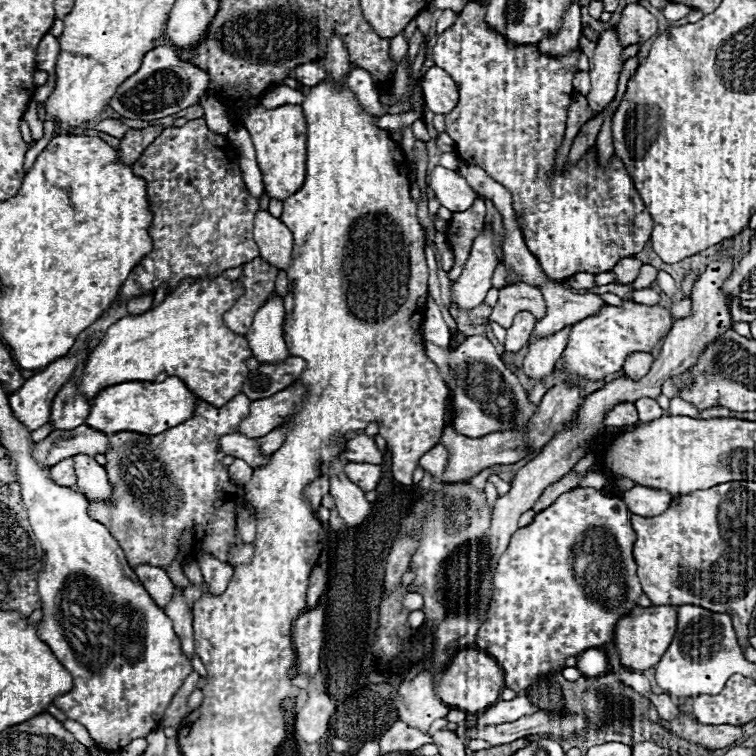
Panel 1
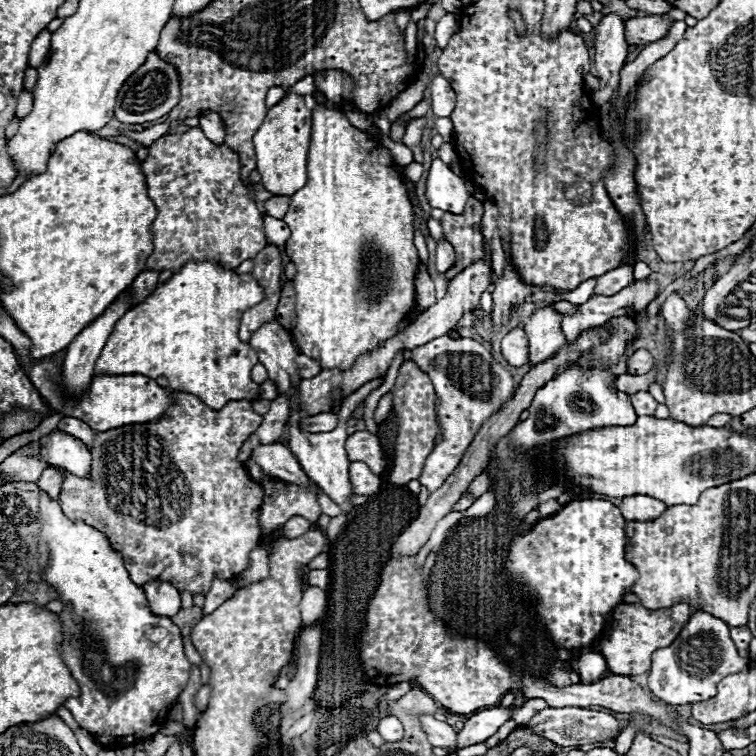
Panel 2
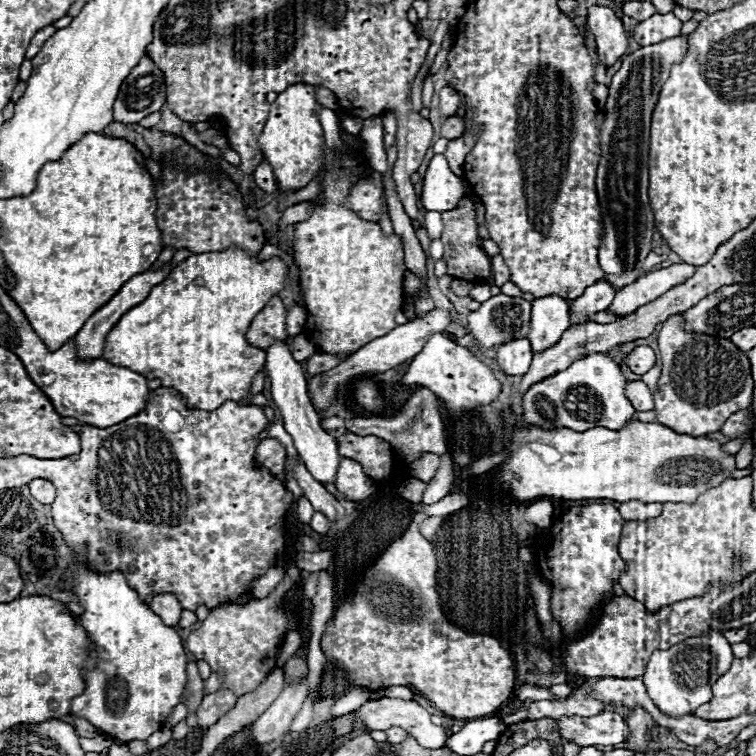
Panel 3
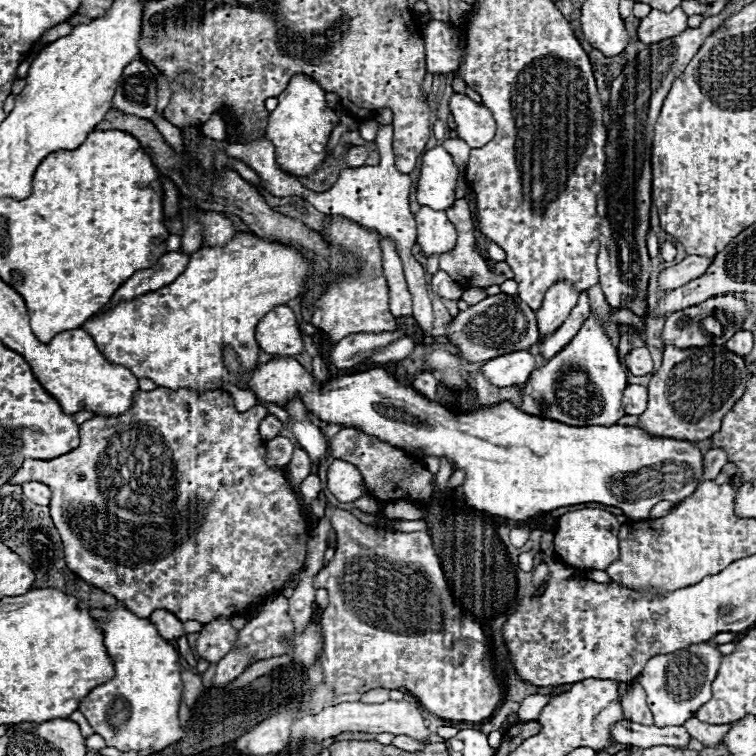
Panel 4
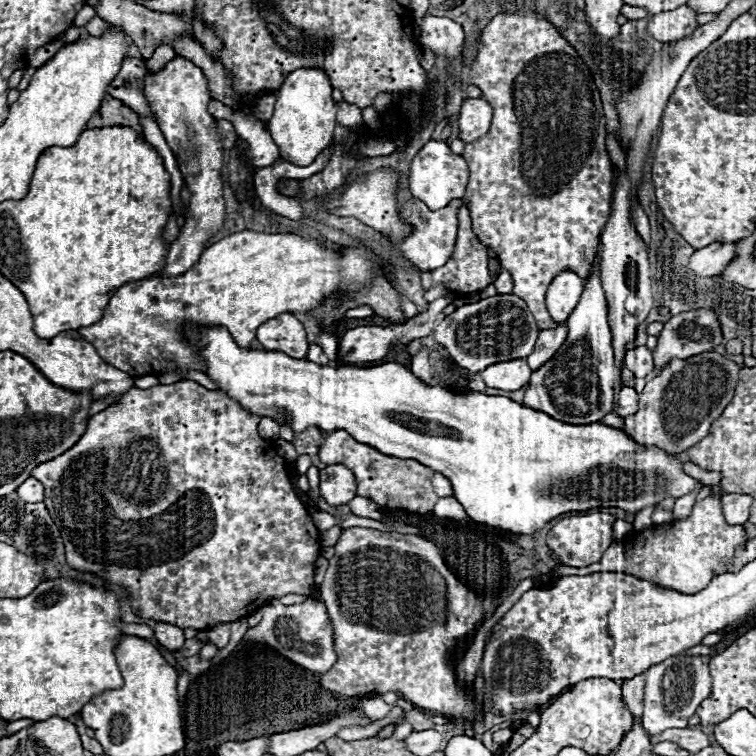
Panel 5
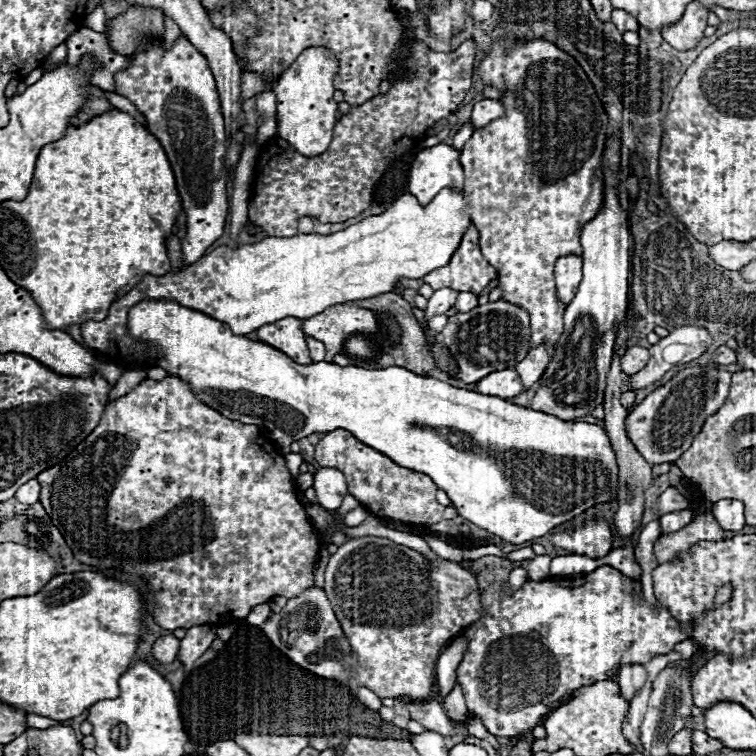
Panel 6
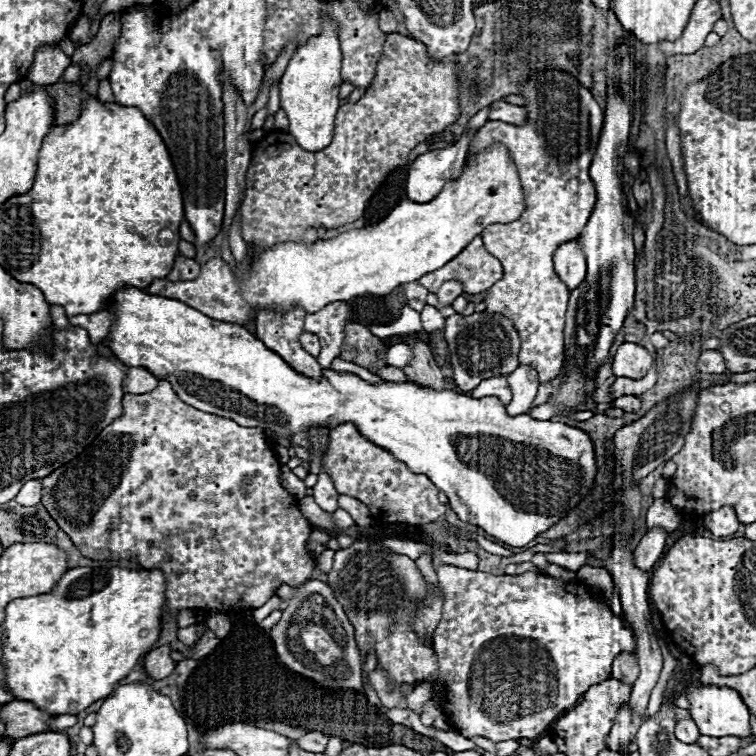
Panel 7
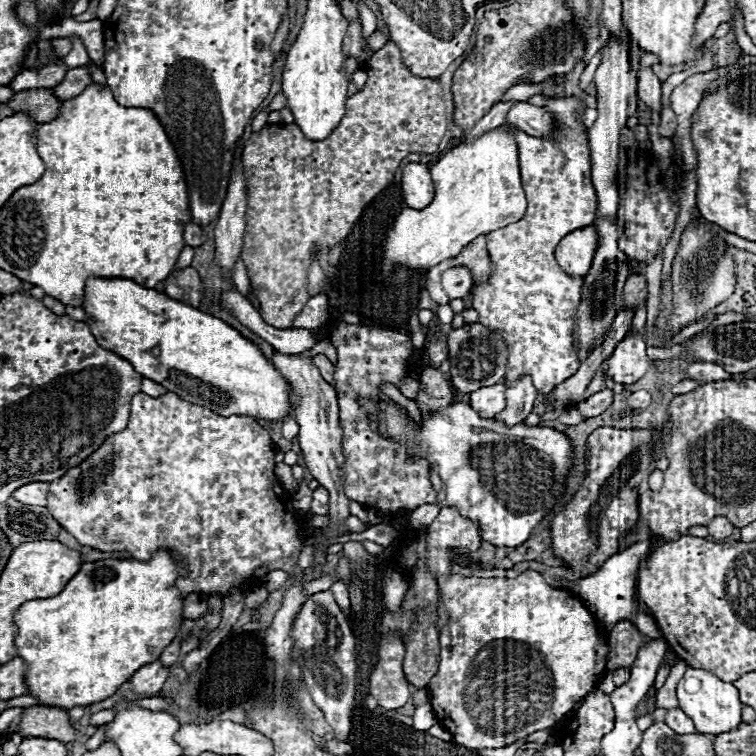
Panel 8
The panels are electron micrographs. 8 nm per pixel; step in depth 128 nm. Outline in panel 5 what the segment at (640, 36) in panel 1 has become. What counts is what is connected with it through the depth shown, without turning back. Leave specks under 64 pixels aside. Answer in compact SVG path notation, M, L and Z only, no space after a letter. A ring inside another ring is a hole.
M680 6L678 10L660 12L650 16L648 34L658 42L674 42L674 38L682 38L682 34L690 34L698 26L696 12L688 6Z

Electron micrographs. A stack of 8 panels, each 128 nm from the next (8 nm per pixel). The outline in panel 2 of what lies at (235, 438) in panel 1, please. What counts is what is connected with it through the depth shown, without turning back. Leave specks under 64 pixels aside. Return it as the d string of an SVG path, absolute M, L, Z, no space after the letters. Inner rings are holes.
M258 444L250 458L260 466L260 470L272 478L290 482L298 486L310 485L312 481L302 470L296 456L284 444Z

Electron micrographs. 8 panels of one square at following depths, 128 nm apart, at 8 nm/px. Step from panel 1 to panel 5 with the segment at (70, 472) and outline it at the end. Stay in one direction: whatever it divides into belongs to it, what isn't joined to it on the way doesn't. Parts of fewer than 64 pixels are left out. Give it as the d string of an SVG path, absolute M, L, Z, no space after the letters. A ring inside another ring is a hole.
M28 478L26 482L22 482L22 486L18 486L16 492L24 502L30 502L30 504L44 502L44 486L34 478Z

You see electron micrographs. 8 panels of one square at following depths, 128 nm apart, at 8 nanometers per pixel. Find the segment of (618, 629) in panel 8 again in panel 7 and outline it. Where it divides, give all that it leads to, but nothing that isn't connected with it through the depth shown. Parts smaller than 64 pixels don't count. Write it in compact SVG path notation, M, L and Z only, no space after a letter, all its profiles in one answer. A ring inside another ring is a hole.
M585 565L577 571L577 577L588 585L596 585L604 589L604 594L614 614L623 616L619 594L615 591L612 576L605 568ZM620 654L612 664L612 678L632 686L638 678L638 656L636 654Z

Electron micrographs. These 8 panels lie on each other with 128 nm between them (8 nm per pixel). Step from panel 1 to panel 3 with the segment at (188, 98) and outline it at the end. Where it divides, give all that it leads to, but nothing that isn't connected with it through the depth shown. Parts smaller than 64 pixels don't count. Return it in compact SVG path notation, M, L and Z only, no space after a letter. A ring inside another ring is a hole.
M144 56L140 64L124 80L118 98L114 102L114 120L122 124L136 124L152 112L160 112L166 104L164 76L150 56Z

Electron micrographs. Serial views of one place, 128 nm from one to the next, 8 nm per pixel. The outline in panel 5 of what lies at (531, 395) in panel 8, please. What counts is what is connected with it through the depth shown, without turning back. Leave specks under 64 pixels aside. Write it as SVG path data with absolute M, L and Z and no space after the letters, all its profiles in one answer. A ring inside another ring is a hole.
M560 324L558 328L550 328L550 330L542 330L538 340L536 340L536 346L534 346L534 352L526 358L530 368L532 370L538 370L538 366L546 364L554 354L556 350L564 344L568 336L568 326L566 324Z

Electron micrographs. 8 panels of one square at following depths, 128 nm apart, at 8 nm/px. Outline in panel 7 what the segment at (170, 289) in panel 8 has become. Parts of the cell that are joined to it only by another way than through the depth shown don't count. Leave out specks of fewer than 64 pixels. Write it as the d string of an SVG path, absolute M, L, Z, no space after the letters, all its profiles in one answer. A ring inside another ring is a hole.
M178 254L176 260L174 260L174 268L168 274L168 280L172 280L172 282L176 282L176 280L190 280L190 278L196 278L198 274L200 274L200 266L196 264L196 260Z

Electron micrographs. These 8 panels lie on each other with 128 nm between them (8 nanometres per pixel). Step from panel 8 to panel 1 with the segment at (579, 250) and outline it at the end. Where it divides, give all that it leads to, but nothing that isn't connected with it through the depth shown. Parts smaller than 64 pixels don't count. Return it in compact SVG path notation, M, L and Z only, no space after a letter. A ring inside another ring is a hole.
M567 326L565 330L561 330L558 334L550 336L550 338L532 342L530 352L526 354L524 366L522 366L522 370L528 378L544 380L544 378L552 376L554 366L556 366L558 358L562 356L562 350L566 348L570 330L571 327Z

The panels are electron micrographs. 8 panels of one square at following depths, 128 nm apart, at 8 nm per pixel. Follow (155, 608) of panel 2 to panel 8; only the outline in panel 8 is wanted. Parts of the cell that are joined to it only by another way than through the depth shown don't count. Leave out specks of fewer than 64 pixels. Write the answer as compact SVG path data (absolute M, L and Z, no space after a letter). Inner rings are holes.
M160 658L142 666L132 678L130 678L130 684L132 684L132 690L136 694L146 694L146 696L152 696L156 694L158 690L162 690L166 678L170 674L170 668L162 666Z

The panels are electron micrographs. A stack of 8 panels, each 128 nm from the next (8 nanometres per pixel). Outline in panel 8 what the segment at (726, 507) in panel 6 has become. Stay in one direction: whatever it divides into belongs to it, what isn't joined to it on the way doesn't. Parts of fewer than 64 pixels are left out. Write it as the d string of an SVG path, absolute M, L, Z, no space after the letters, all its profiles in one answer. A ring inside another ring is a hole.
M716 516L708 524L708 530L710 530L710 536L714 536L716 540L724 540L724 538L728 538L732 534L734 526L732 526L732 522L726 516Z

